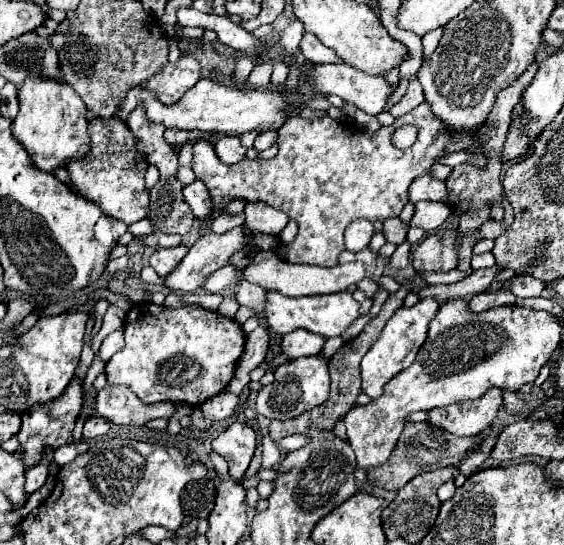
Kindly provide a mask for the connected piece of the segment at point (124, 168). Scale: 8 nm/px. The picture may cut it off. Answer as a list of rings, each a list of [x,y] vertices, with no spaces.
[[[95,118],[89,122],[91,150],[83,160],[71,160],[67,164],[69,176],[79,192],[95,202],[105,216],[125,222],[127,226],[149,216],[149,192],[145,188],[145,172],[149,164],[139,156],[135,146],[135,136],[129,128],[115,118],[101,120]]]

